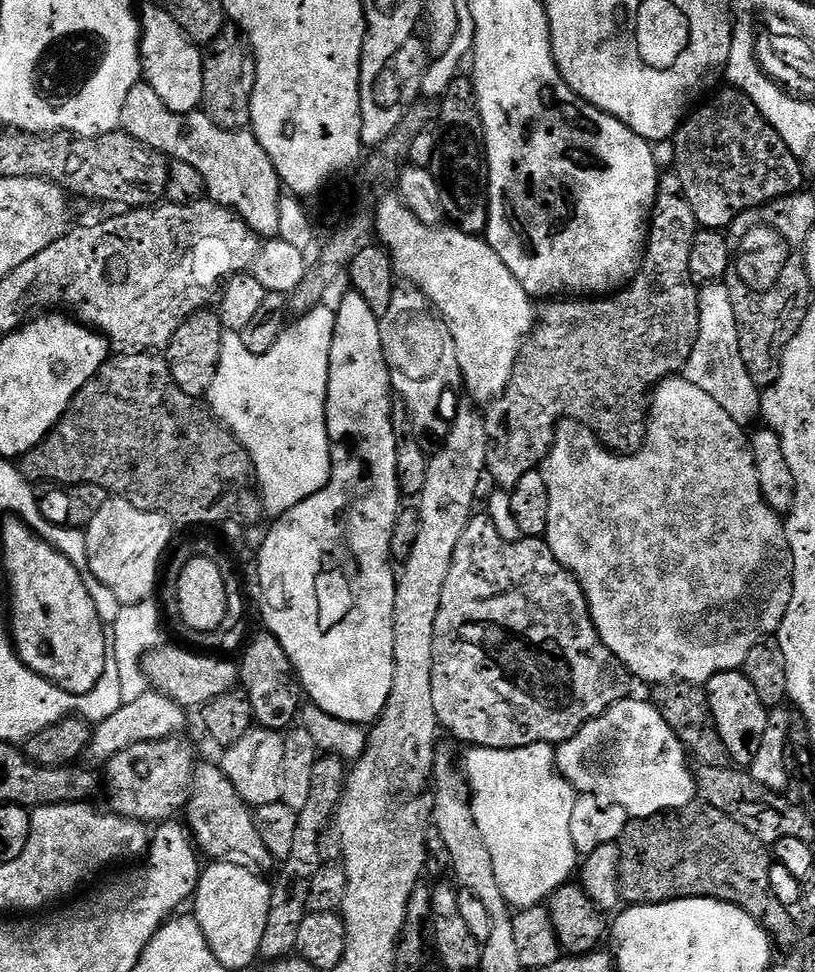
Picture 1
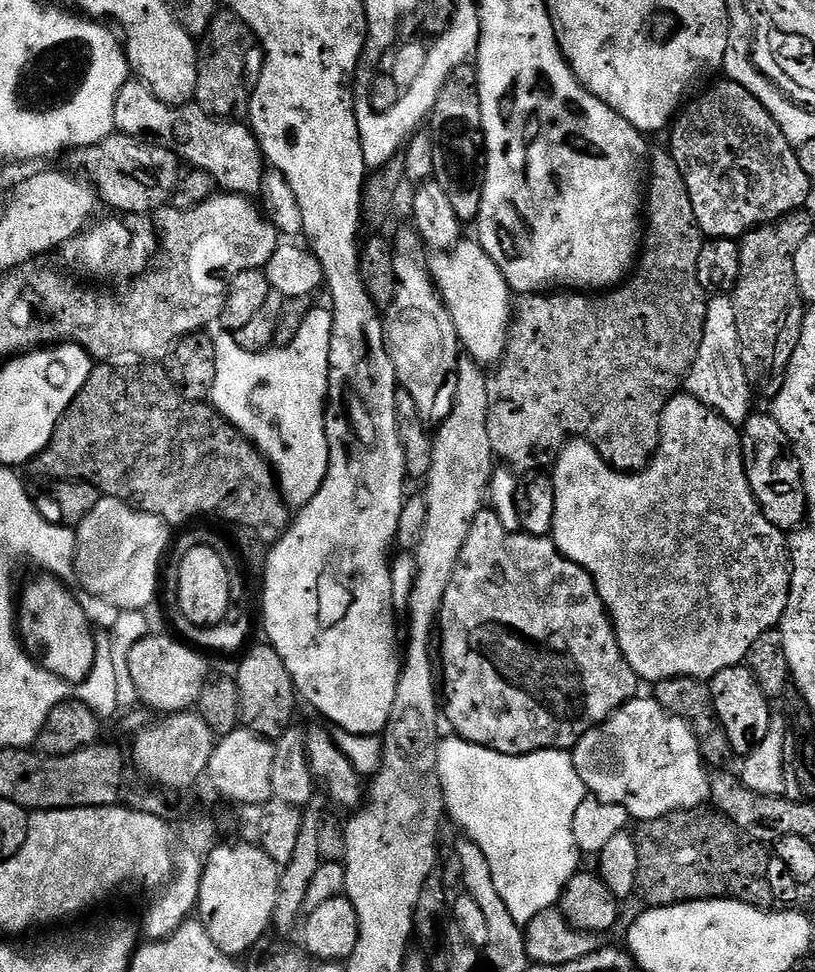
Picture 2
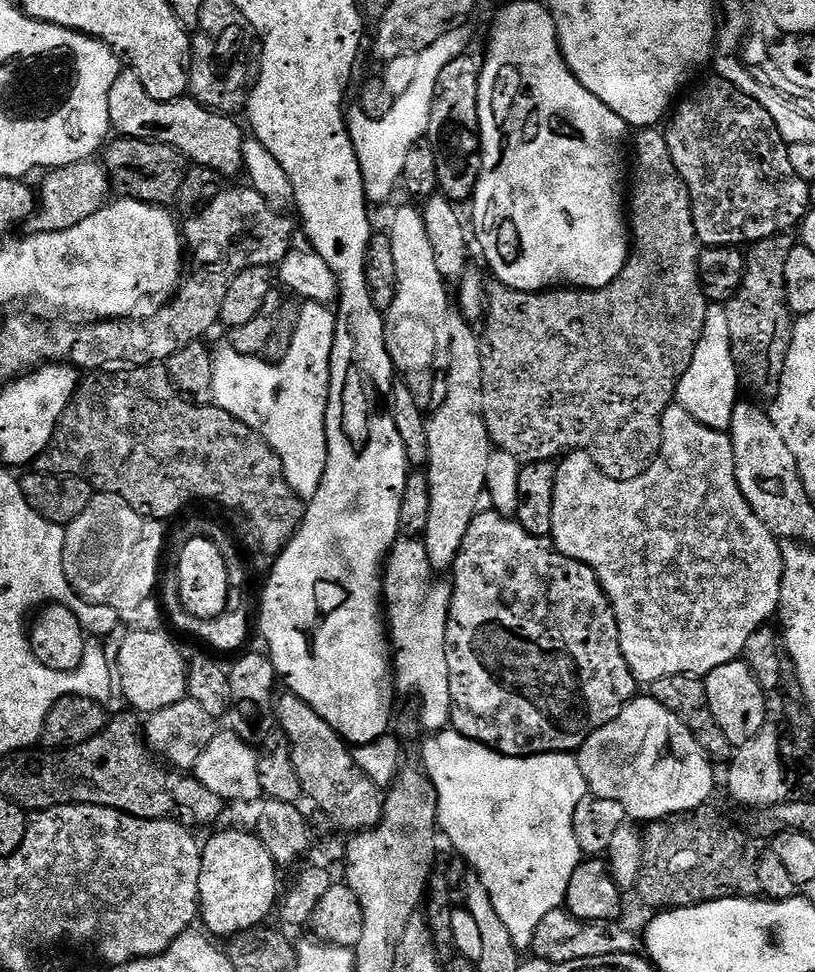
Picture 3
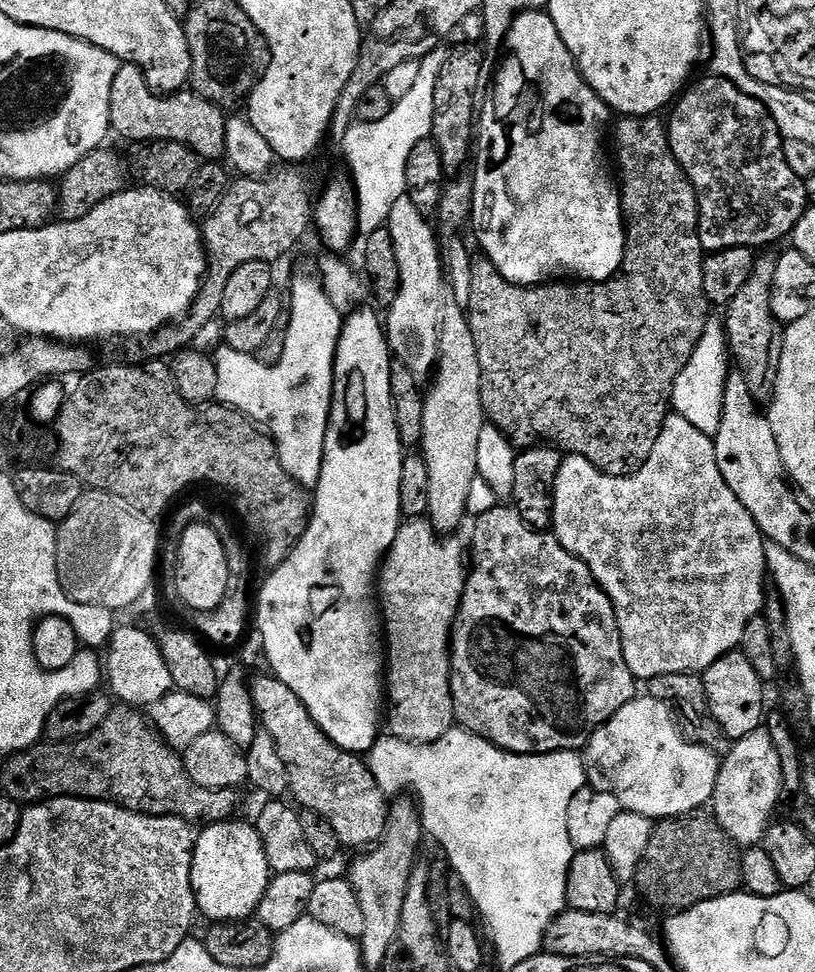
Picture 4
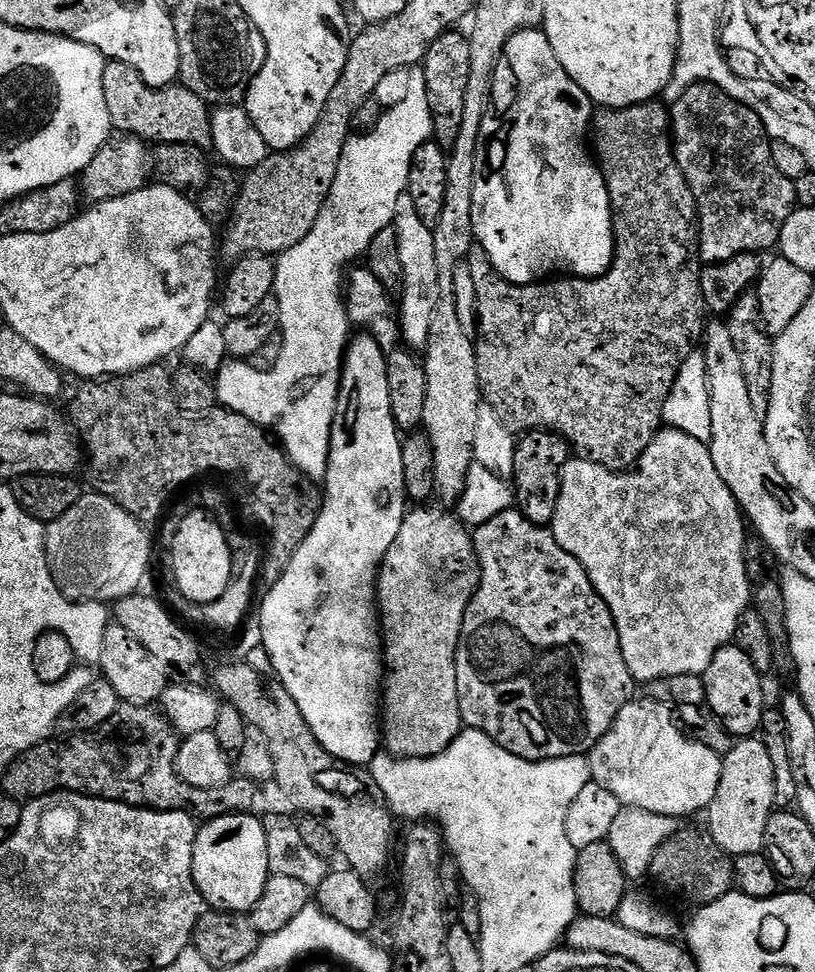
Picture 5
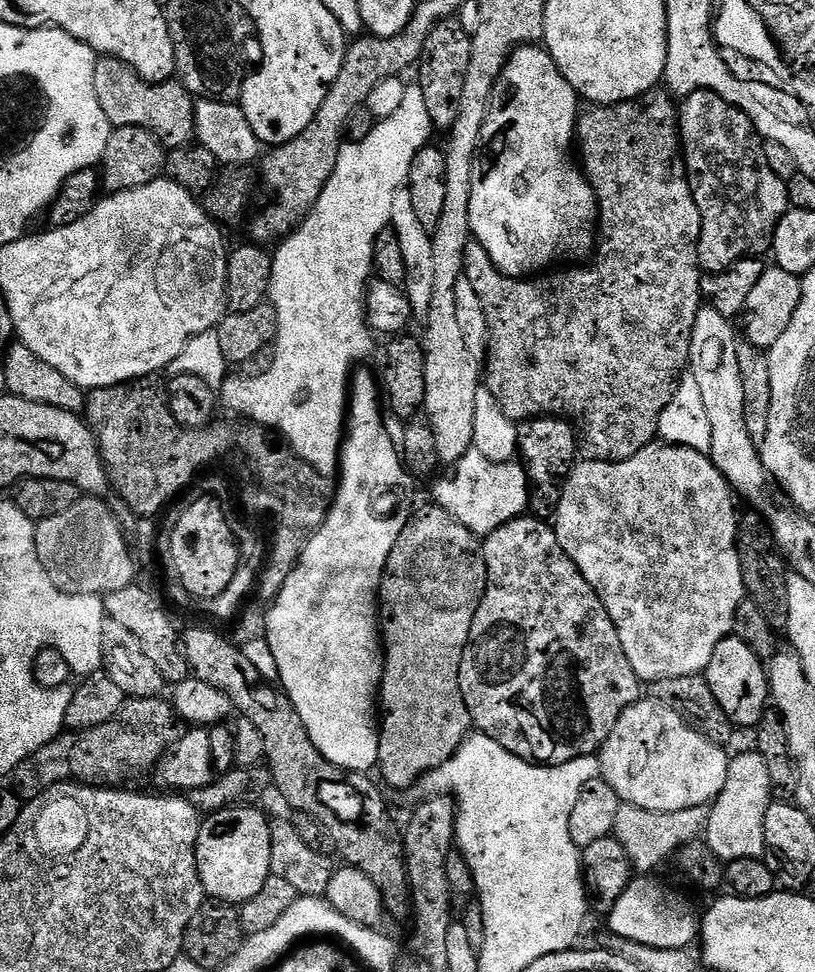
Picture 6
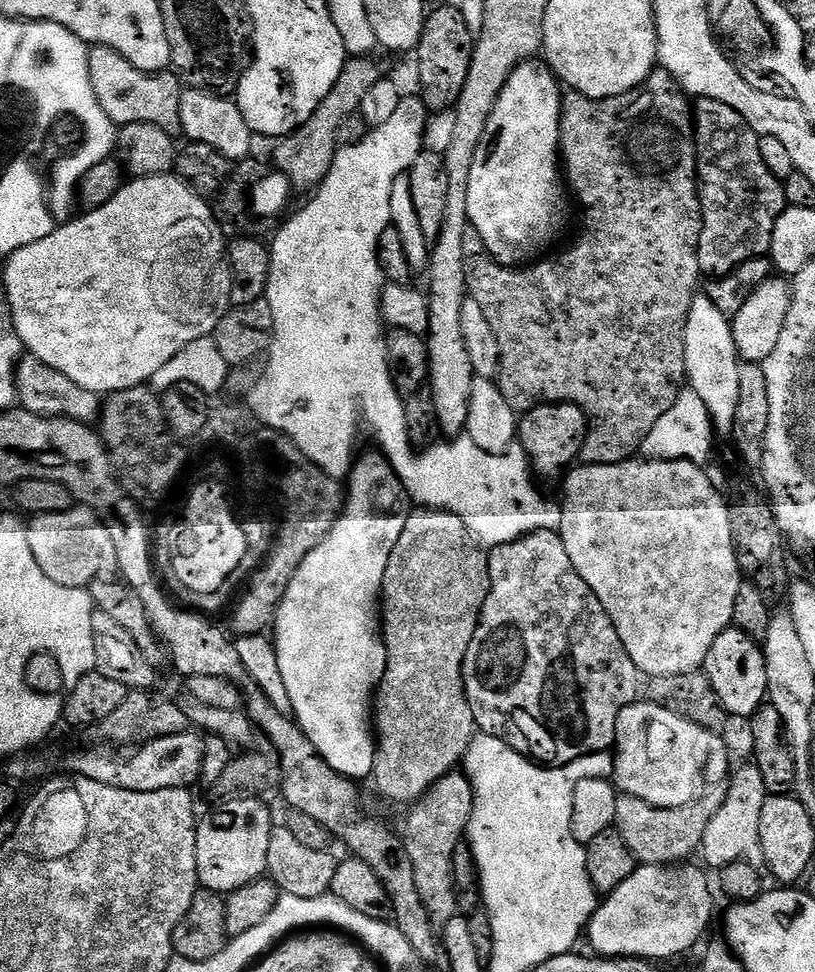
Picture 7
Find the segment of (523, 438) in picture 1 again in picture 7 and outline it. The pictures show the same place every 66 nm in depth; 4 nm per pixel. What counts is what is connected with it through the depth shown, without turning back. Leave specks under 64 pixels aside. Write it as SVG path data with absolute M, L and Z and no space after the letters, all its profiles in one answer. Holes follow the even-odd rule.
M657 67L648 75L643 84L632 92L618 94L614 98L586 98L580 92L569 91L563 97L562 115L560 115L560 155L562 172L566 177L571 195L580 199L585 208L584 225L581 236L561 254L557 260L540 258L527 266L509 266L499 264L486 250L478 230L468 227L466 238L462 238L462 250L466 253L466 282L468 295L486 314L486 322L494 326L498 334L500 351L500 375L498 383L502 398L510 406L523 414L539 404L573 404L586 414L588 419L588 437L584 443L582 460L584 464L620 464L631 460L643 449L650 430L658 423L658 418L674 406L680 389L686 384L686 318L690 318L690 306L698 295L696 288L702 284L702 273L698 266L698 242L702 234L704 219L700 205L700 186L696 182L696 130L694 127L694 108L689 97L681 91L670 73Z

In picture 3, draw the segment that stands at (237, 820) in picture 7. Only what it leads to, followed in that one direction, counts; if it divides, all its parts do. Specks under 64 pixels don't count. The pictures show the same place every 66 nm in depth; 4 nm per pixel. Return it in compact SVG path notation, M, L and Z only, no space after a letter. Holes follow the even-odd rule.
M251 831L214 833L208 841L203 841L200 854L198 916L202 924L204 920L203 927L213 937L223 938L261 927L271 912L273 915L278 904L276 875L278 869L270 854L266 854L266 846L262 846L262 842Z

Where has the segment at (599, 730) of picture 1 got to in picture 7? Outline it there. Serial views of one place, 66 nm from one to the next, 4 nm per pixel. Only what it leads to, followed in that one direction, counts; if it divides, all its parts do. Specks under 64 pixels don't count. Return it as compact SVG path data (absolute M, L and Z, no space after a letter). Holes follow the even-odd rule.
M657 704L626 706L616 723L614 783L623 795L642 798L655 808L686 806L710 786L723 785L729 775L728 748L720 735Z

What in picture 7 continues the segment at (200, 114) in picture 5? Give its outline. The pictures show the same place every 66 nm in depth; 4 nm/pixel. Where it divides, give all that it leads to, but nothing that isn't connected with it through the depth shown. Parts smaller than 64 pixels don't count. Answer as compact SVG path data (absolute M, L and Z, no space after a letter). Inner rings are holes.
M99 46L93 47L89 51L88 66L90 68L90 82L94 86L94 94L102 106L102 110L106 110L106 114L112 119L113 124L123 126L125 124L146 122L173 134L181 131L180 94L182 91L182 81L175 71L143 72L135 68L130 62L126 62L126 58L122 58L122 54Z

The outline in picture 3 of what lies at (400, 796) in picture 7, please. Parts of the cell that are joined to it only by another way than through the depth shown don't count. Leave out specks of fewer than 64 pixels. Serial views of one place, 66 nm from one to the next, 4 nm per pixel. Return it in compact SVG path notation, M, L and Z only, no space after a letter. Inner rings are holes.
M401 535L392 545L384 561L384 598L386 627L390 633L390 648L394 653L394 684L404 692L413 692L420 703L420 724L425 733L443 732L452 723L450 702L450 668L446 662L446 626L452 601L452 589L436 580L437 569L432 567L423 539Z

